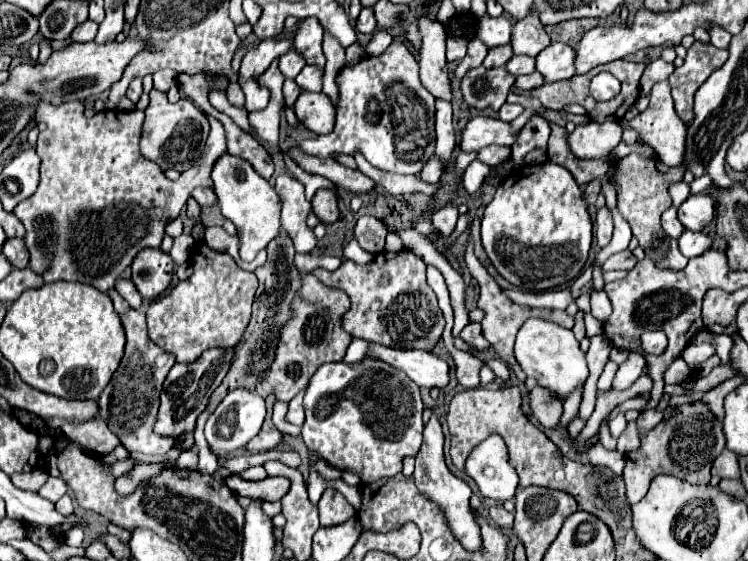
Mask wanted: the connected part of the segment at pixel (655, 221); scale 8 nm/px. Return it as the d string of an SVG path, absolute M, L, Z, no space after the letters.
M632 152L630 156L618 160L614 166L612 180L618 186L618 210L630 222L632 232L640 242L640 248L646 252L646 256L650 256L656 262L658 268L682 270L688 264L688 258L678 252L680 250L678 242L670 238L660 224L662 212L672 206L668 186L674 182L680 182L684 174L686 174L684 168L670 168L660 158L656 156L646 158L646 156L640 156L638 152Z

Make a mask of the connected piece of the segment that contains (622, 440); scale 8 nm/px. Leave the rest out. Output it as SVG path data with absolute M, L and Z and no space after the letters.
M628 422L626 430L620 434L618 438L618 452L620 454L628 454L632 450L636 450L640 446L640 438L638 438L638 430L636 430L636 422Z

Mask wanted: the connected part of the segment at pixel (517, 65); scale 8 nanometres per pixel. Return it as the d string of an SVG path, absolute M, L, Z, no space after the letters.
M512 56L512 60L506 64L506 70L512 76L532 74L536 70L536 60L532 56Z

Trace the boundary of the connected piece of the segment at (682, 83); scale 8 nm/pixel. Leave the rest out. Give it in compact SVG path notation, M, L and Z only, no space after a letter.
M694 42L688 48L688 56L680 68L670 74L672 96L676 114L688 126L692 124L692 100L696 90L708 80L708 76L728 60L728 50L714 48L712 44Z

